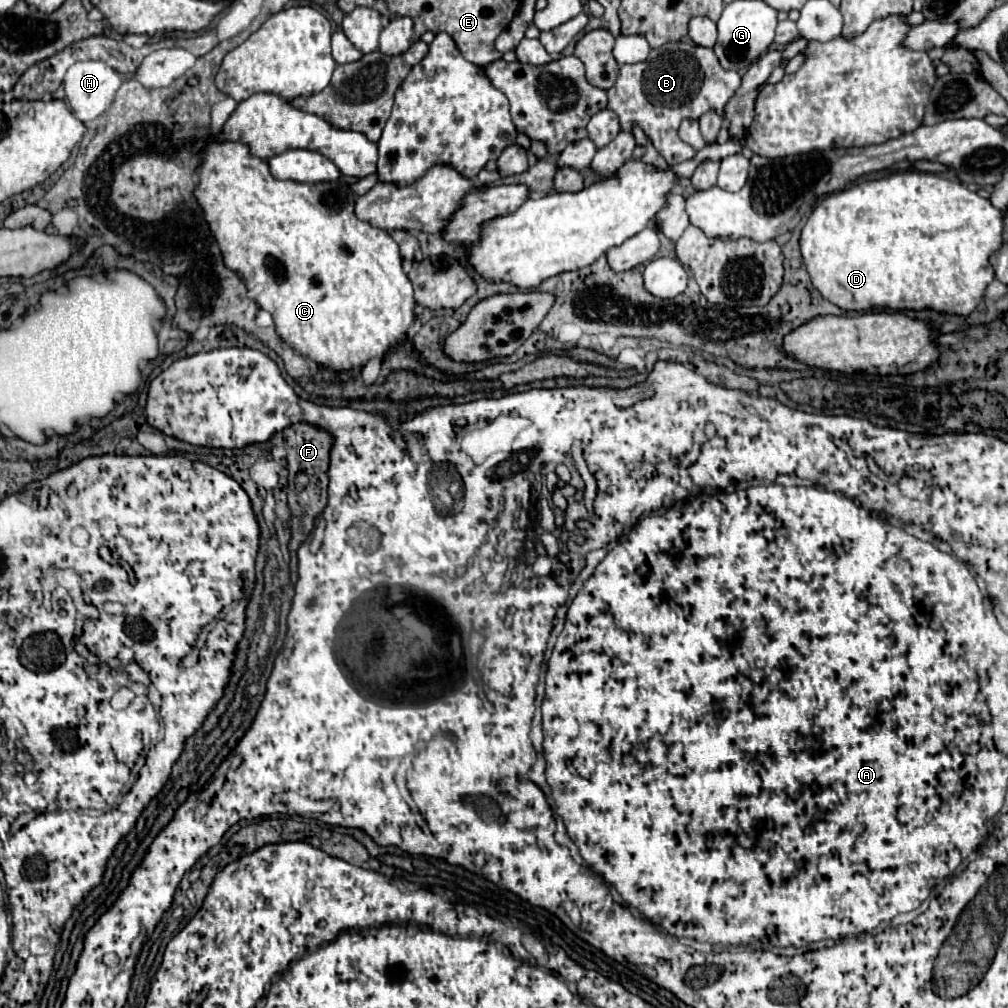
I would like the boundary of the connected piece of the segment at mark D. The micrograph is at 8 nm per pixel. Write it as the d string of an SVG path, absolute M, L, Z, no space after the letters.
M905 171L905 173L895 173L885 179L877 181L865 181L859 185L853 185L845 191L837 191L829 197L825 197L811 213L807 219L803 231L801 231L801 255L803 263L807 267L807 273L813 281L813 287L823 295L823 299L835 303L843 311L923 311L923 309L933 309L939 313L953 313L953 315L969 315L981 301L987 285L991 283L991 273L993 267L989 265L991 253L995 253L1003 245L1003 213L991 205L989 199L969 191L957 181L943 179L933 173L917 173L917 171Z

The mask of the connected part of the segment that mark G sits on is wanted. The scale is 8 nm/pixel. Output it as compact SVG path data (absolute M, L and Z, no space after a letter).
M733 1L725 5L721 19L717 21L717 43L715 55L725 69L745 71L751 63L755 63L763 53L767 53L773 43L777 27L777 11L769 7L765 1Z

